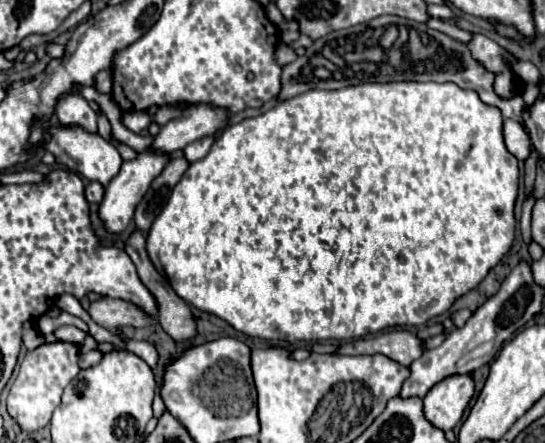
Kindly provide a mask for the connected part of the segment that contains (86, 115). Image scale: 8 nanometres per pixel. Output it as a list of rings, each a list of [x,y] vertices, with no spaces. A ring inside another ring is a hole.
[[[63,93],[57,103],[61,125],[79,125],[89,133],[97,131],[97,115],[79,93]]]

